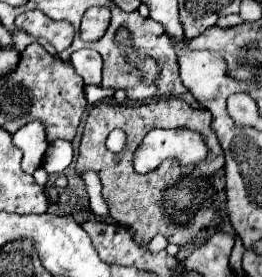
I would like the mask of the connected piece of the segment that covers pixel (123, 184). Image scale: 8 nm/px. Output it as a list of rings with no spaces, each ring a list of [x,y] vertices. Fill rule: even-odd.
[[[169,97],[169,99],[159,99],[159,101],[151,101],[145,105],[113,105],[113,103],[97,103],[83,127],[83,137],[81,137],[81,145],[79,145],[79,159],[77,159],[77,173],[83,171],[97,171],[102,184],[102,197],[109,207],[109,217],[113,217],[119,225],[131,229],[135,233],[135,237],[141,243],[149,243],[157,233],[165,235],[169,243],[175,245],[187,245],[193,241],[193,237],[209,227],[209,225],[217,225],[219,217],[217,211],[213,209],[213,201],[207,201],[207,205],[203,209],[199,209],[199,213],[193,217],[191,225],[187,227],[175,227],[165,215],[163,215],[163,203],[161,203],[161,195],[169,185],[175,185],[179,181],[179,177],[183,175],[183,167],[171,167],[175,173],[173,175],[165,175],[161,169],[147,173],[147,175],[139,175],[133,169],[133,151],[137,149],[137,145],[141,143],[143,135],[149,133],[153,127],[187,127],[193,129],[197,133],[203,135],[209,155],[207,161],[201,163],[201,177],[209,177],[213,173],[217,173],[219,169],[223,169],[225,159],[223,159],[223,149],[217,141],[215,131],[211,129],[211,113],[205,109],[193,109],[189,107],[185,101],[177,99],[177,97]],[[113,129],[123,129],[127,135],[127,143],[125,149],[121,153],[111,153],[105,147],[105,139]]]

